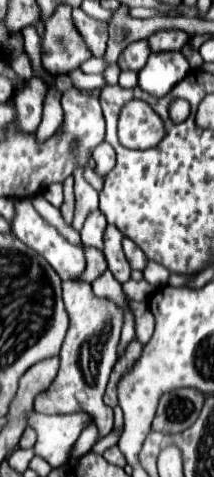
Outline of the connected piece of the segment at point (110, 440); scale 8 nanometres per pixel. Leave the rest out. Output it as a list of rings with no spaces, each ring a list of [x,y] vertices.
[[[112,430],[107,436],[97,441],[97,443],[92,447],[91,452],[102,455],[105,450],[117,445],[122,432],[123,430]]]

